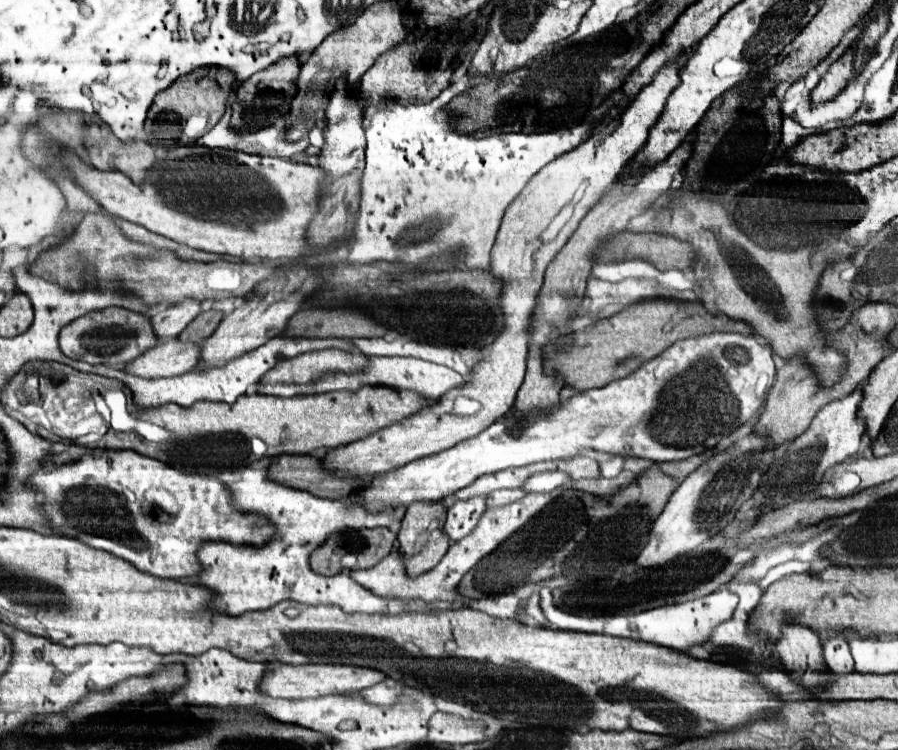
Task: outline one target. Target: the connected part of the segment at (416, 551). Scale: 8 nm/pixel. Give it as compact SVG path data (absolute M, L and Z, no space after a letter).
M414 503L406 509L406 515L402 519L402 529L398 533L398 551L404 559L404 569L408 577L418 577L430 571L446 555L450 541L442 533L444 521L446 521L446 509L444 505L438 503Z

